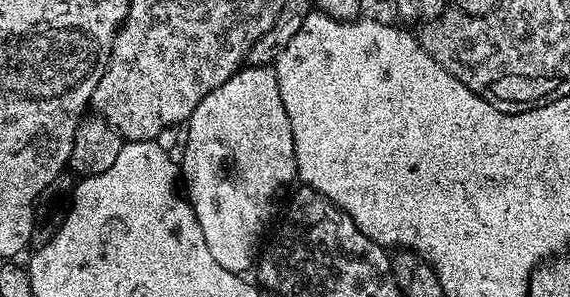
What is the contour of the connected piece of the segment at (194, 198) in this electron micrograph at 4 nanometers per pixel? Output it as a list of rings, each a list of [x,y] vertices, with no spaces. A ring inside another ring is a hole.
[[[272,67],[238,68],[234,76],[223,82],[223,86],[211,90],[211,94],[195,106],[185,130],[185,153],[179,156],[179,172],[183,177],[184,195],[203,230],[203,238],[207,238],[207,250],[211,250],[215,262],[219,262],[223,270],[248,273],[248,268],[250,271],[258,259],[266,235],[265,223],[269,220],[269,203],[273,195],[297,176],[291,122],[287,110],[283,110],[276,71]]]

